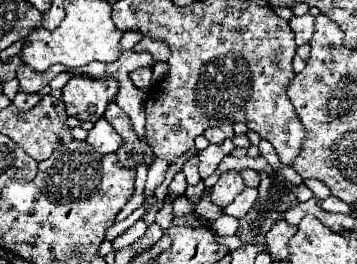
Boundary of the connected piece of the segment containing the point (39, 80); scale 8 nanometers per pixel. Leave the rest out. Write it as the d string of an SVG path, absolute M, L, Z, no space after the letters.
M20 65L18 69L18 81L20 81L20 89L24 93L38 93L42 91L58 73L62 71L68 71L64 65L52 65L50 69L46 69L44 73L38 73L34 71L32 67L28 65Z

